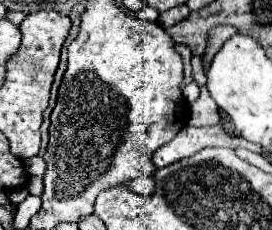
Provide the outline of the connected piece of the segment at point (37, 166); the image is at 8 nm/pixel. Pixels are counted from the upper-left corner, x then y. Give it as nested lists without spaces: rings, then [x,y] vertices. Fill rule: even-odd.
[[[41,156],[29,158],[29,160],[25,162],[25,166],[27,166],[27,172],[29,172],[31,176],[43,176],[43,172],[45,172],[45,162],[43,162]]]

